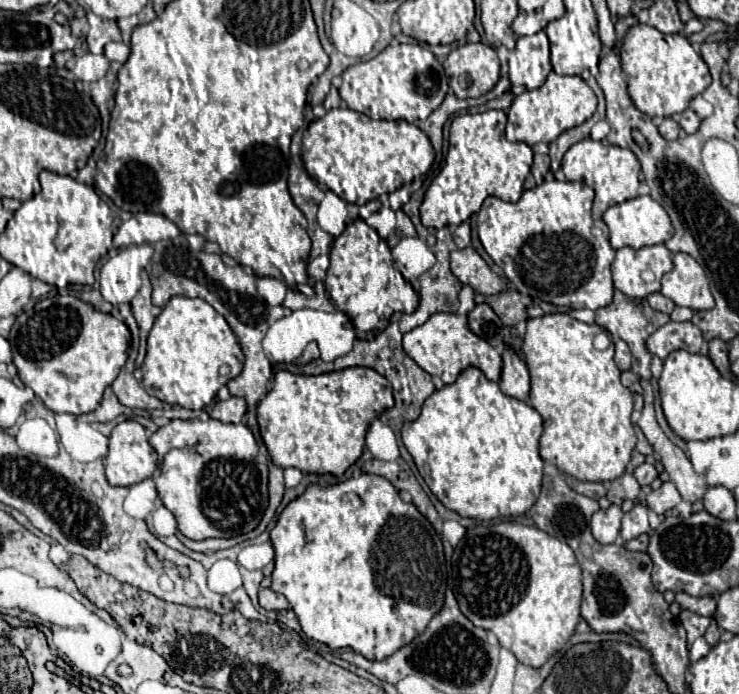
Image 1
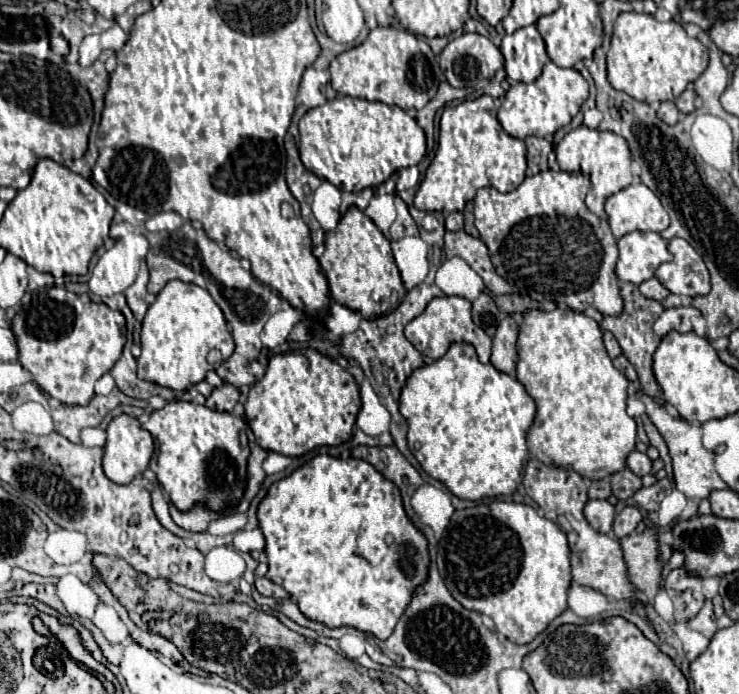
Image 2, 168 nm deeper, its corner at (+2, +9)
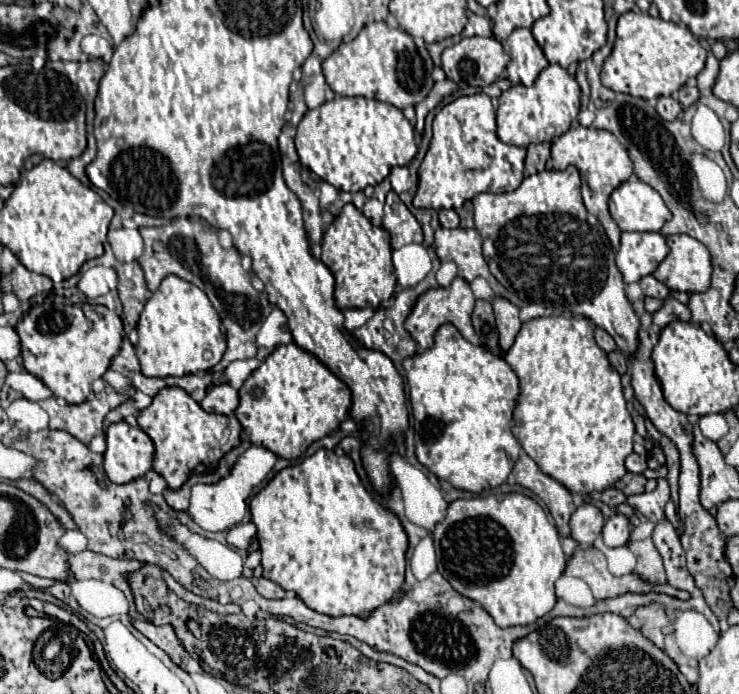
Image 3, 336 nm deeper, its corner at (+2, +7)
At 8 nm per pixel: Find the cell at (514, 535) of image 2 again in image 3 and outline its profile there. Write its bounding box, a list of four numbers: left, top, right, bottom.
[433,494,565,626]

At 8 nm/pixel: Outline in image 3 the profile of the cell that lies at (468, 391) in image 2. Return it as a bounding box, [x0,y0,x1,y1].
[403,324,521,492]

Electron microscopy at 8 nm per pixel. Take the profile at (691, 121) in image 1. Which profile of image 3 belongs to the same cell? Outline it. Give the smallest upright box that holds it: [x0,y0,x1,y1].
[675,82,699,108]

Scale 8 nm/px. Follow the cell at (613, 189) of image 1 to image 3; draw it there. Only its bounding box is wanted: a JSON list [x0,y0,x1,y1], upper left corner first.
[551,128,633,248]

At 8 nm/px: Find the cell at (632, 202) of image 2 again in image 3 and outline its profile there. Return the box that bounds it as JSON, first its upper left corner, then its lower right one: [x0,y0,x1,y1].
[609,180,671,232]

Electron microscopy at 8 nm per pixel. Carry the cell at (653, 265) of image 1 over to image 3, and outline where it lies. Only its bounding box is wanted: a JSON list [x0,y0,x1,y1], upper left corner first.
[615,232,669,284]

